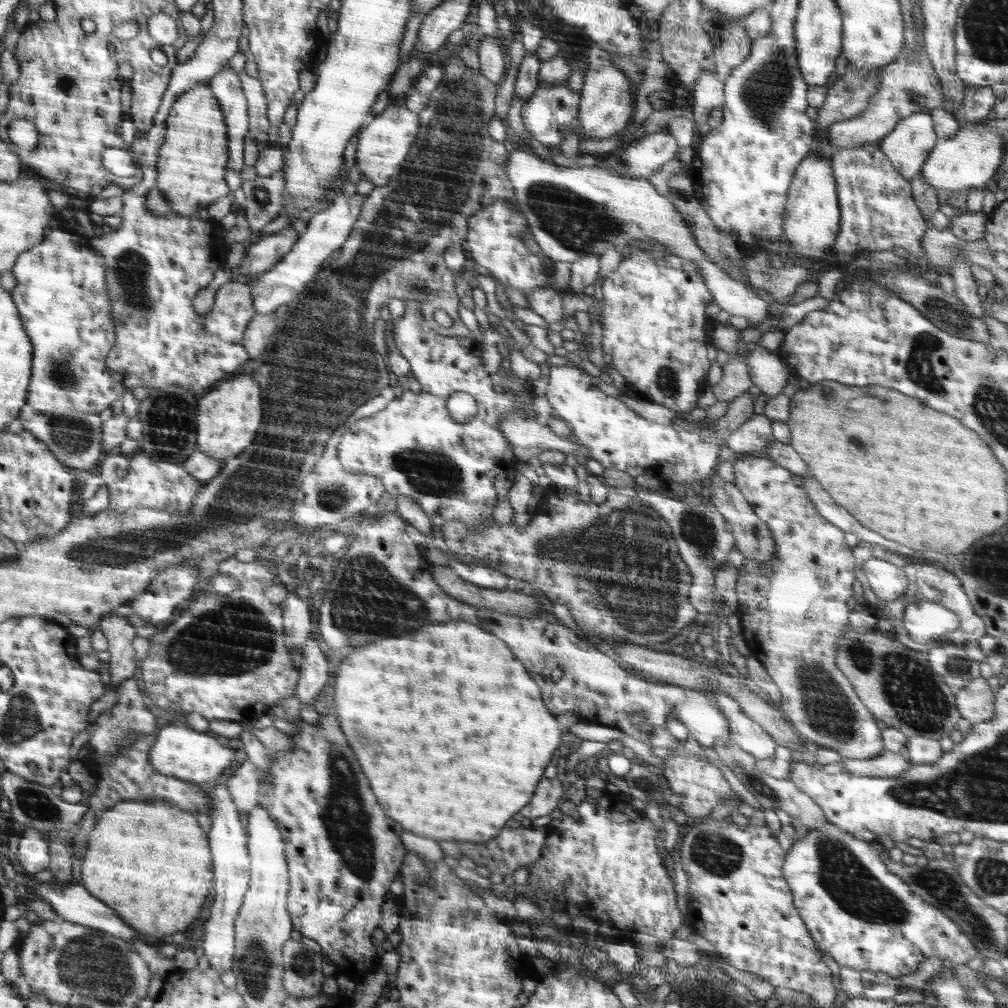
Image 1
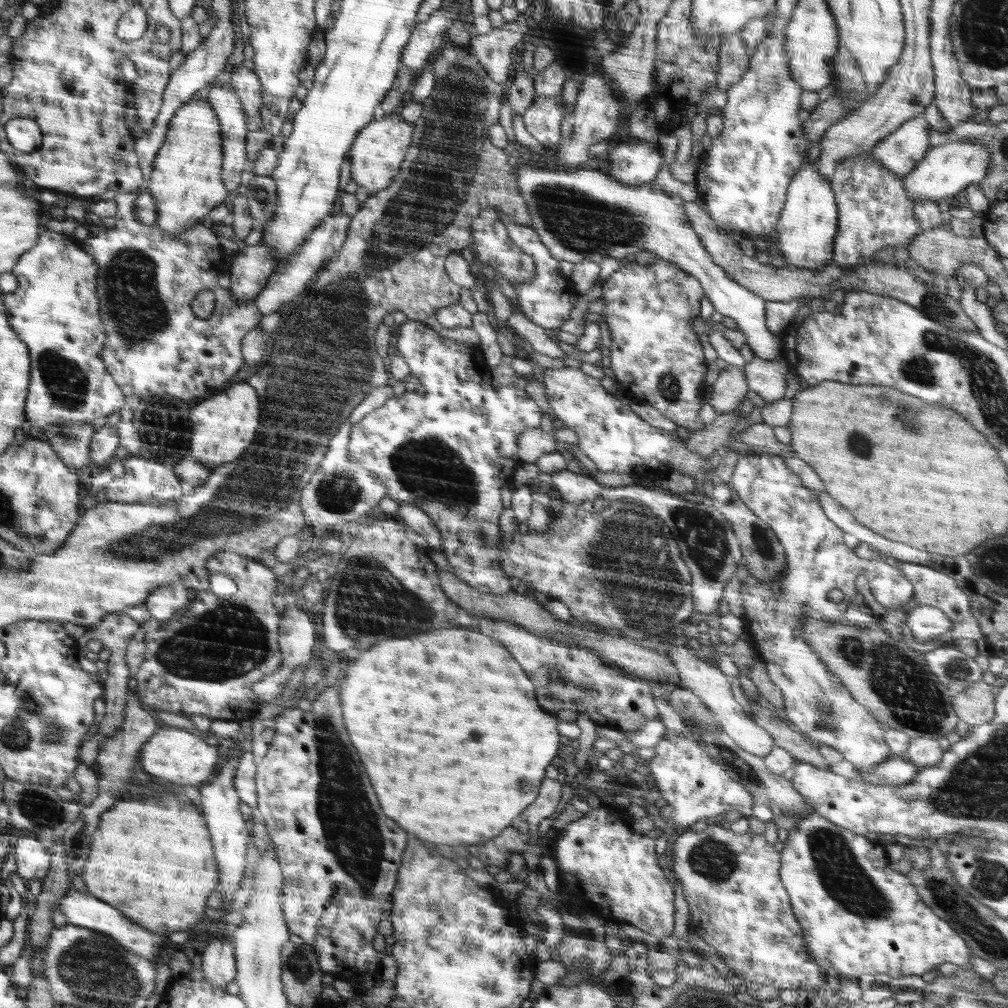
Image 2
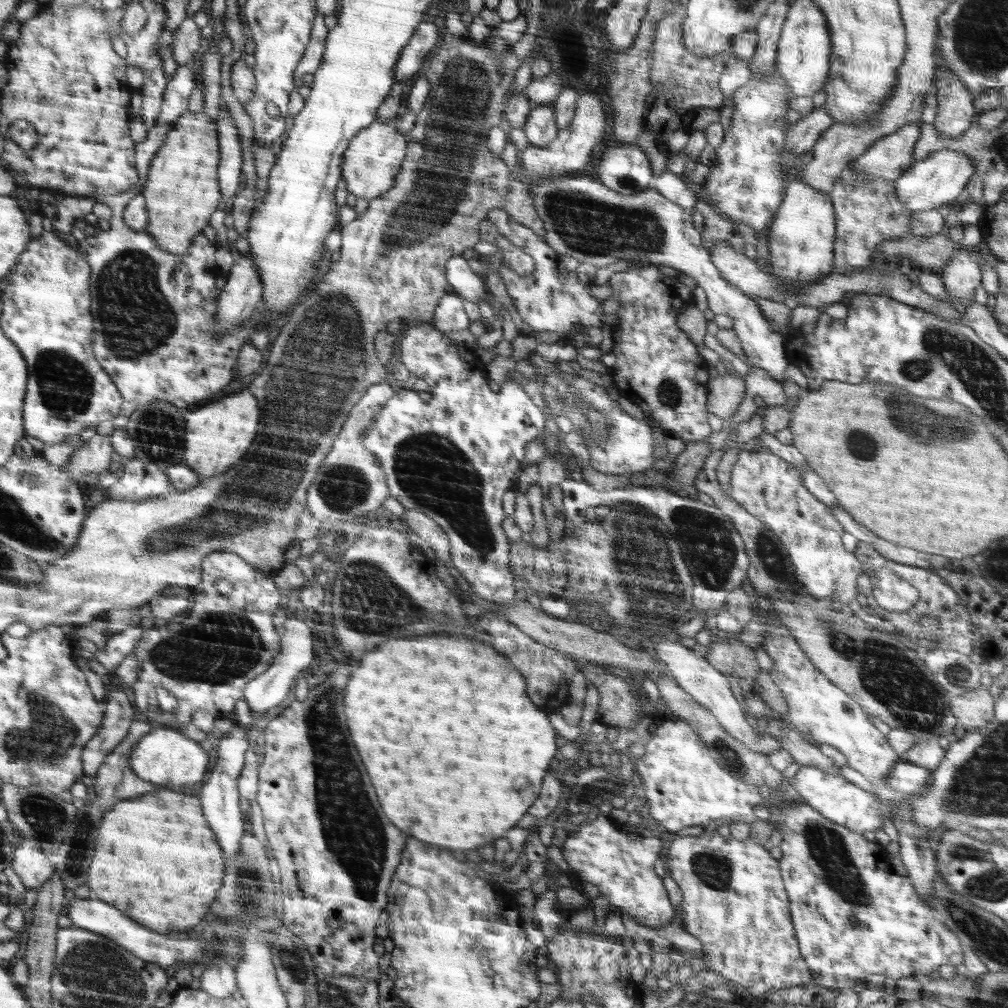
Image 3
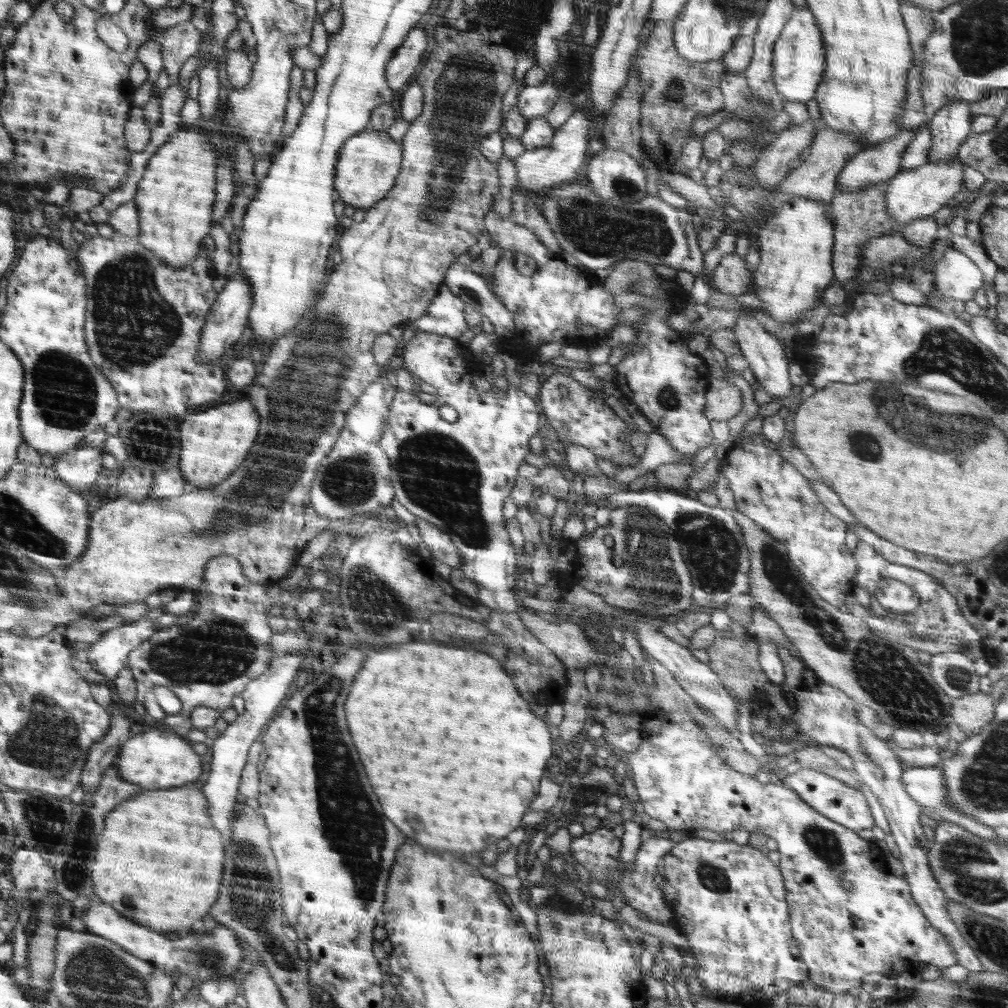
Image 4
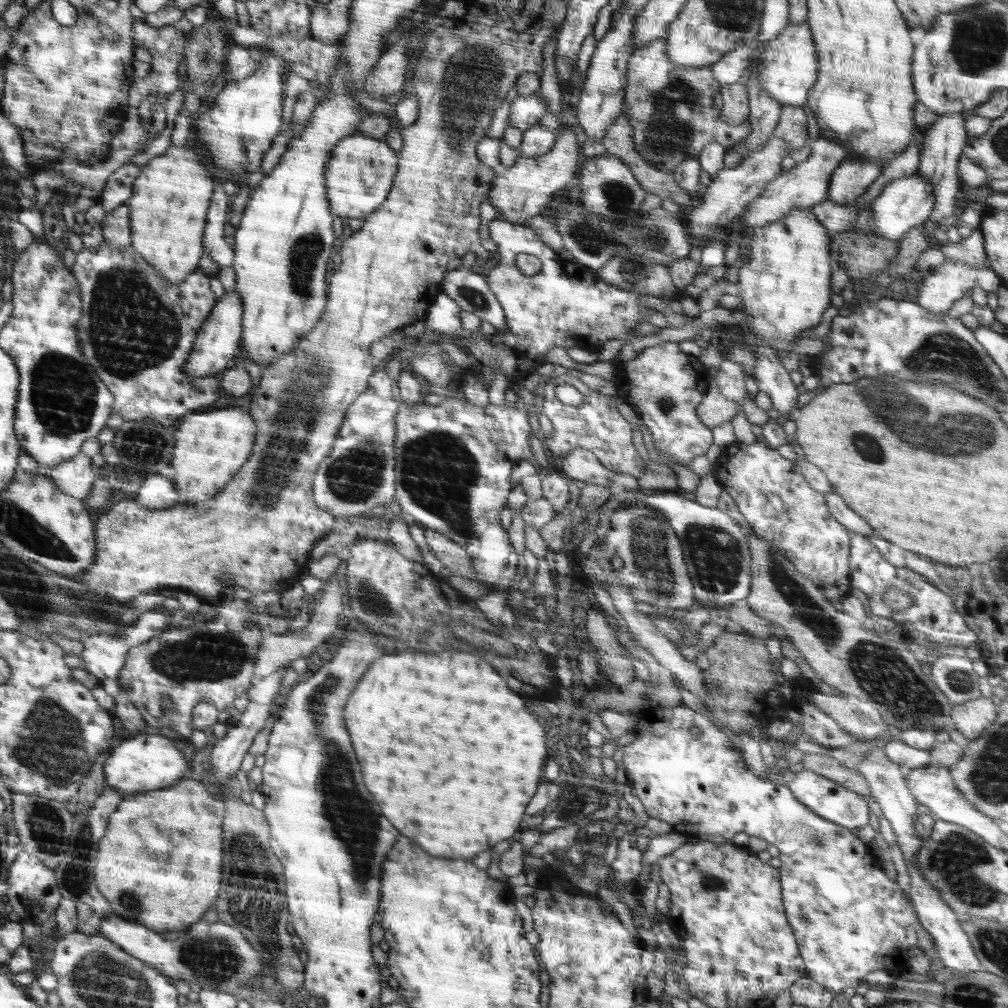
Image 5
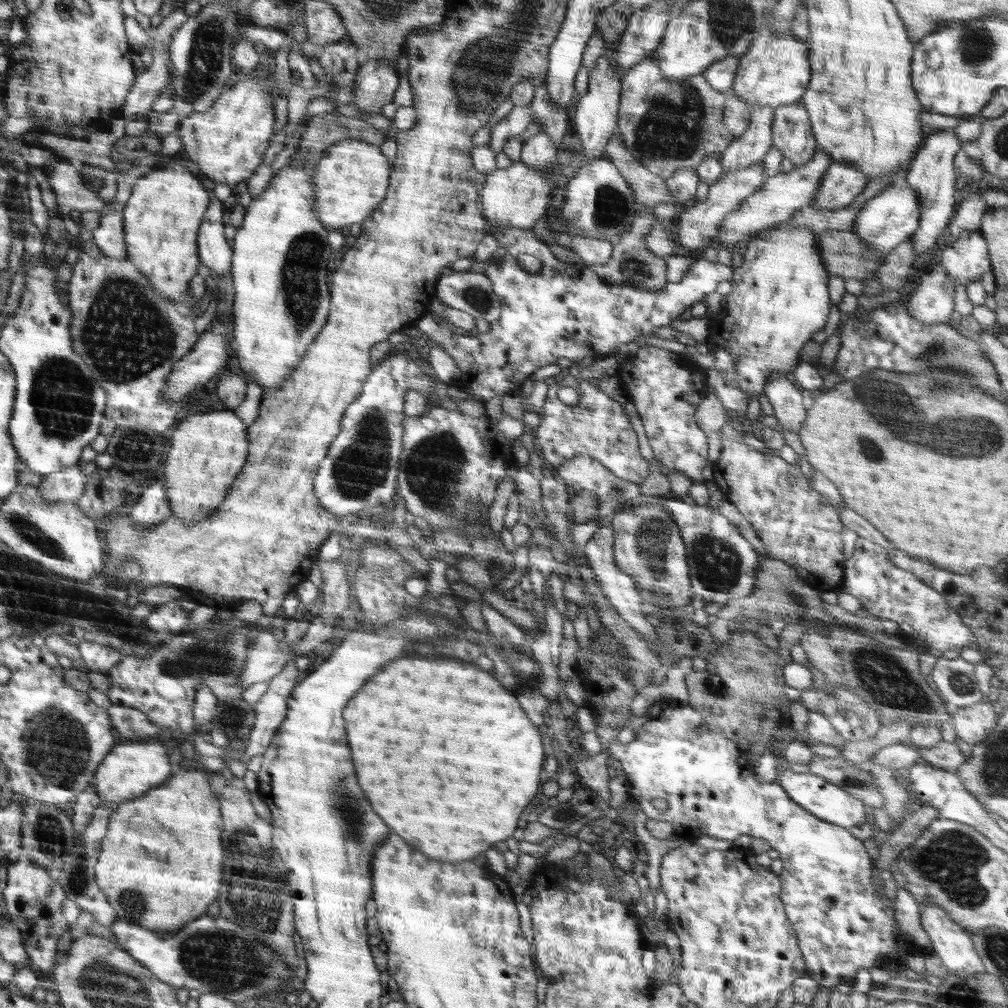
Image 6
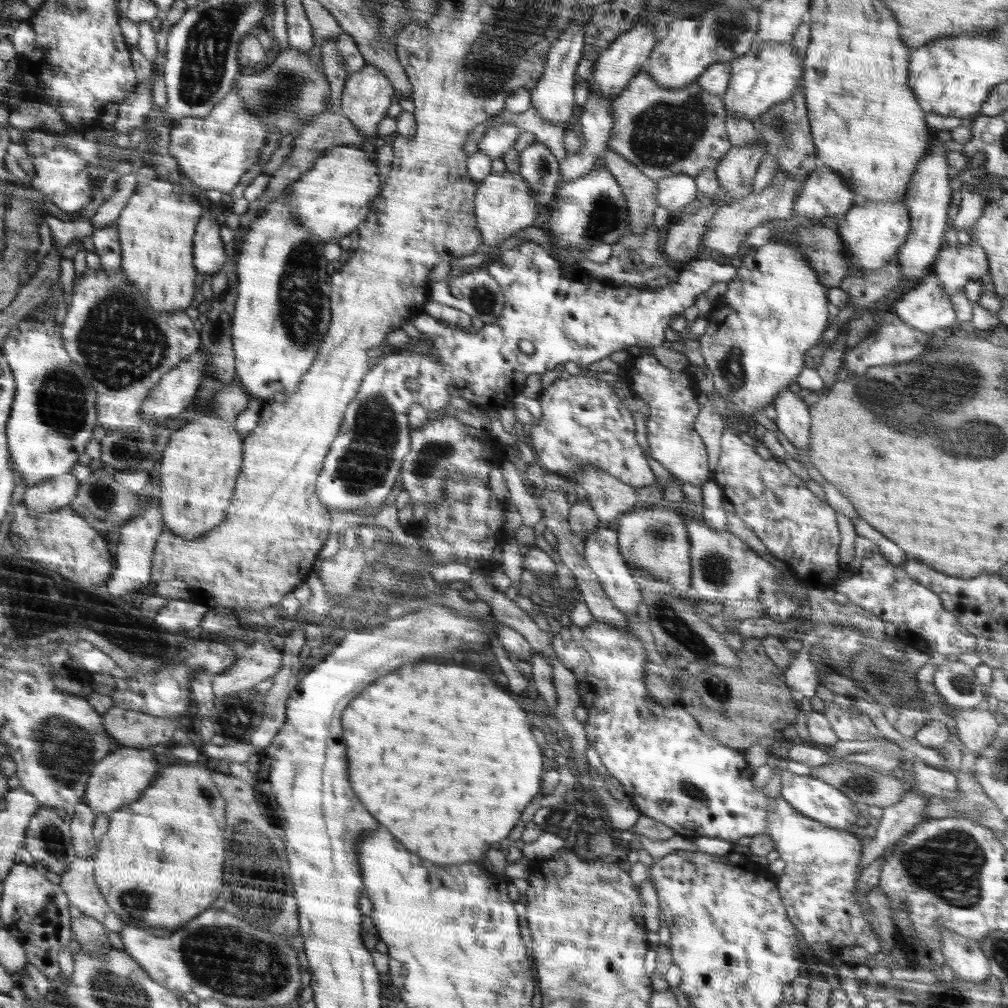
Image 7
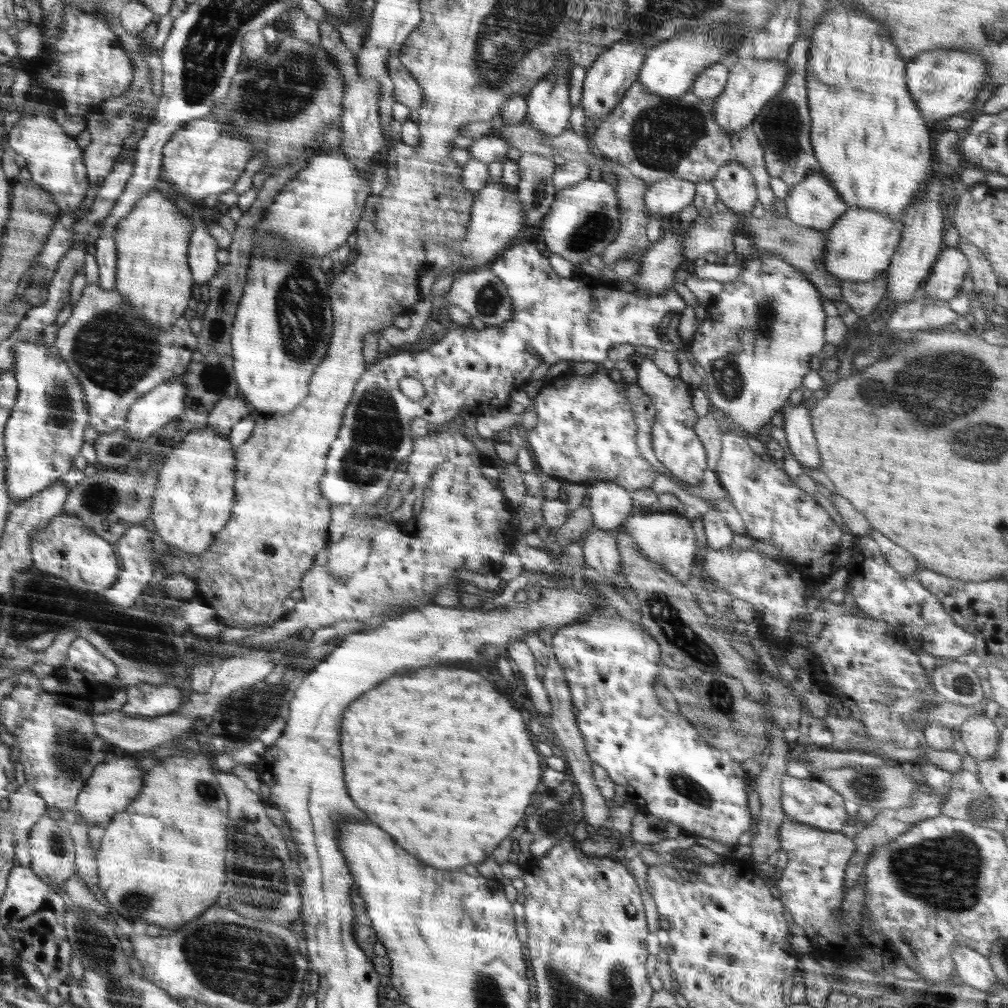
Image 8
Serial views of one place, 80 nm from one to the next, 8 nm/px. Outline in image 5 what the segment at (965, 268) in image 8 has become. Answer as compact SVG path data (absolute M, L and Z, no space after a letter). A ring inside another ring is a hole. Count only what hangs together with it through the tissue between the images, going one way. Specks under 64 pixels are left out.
M978 228L973 230L970 236L963 238L960 242L949 242L941 245L941 251L945 258L965 262L972 268L988 268L984 265L985 260L987 260L985 240Z

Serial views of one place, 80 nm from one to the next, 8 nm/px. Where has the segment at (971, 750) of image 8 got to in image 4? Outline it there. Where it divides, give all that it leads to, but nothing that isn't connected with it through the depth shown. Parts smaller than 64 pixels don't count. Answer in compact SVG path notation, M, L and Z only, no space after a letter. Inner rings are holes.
M989 693L969 694L952 703L953 720L968 736L980 732L994 718L996 704Z

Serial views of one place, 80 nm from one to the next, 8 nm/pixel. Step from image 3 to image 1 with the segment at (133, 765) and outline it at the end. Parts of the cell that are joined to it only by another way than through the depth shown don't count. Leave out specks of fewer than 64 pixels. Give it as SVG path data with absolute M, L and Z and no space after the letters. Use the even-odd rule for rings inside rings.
M182 718L170 721L169 725L159 730L157 742L150 752L150 761L162 774L198 785L210 785L210 780L220 779L230 768L232 760L234 752L228 746L210 738L208 732L194 730Z

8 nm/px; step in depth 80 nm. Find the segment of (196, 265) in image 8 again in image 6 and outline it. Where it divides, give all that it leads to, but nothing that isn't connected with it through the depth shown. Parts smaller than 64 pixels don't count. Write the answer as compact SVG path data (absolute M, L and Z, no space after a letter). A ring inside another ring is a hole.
M212 198L208 210L204 213L202 224L197 234L197 247L200 264L211 272L223 275L231 272L232 247L224 237L225 224L222 220L224 207L222 200Z

